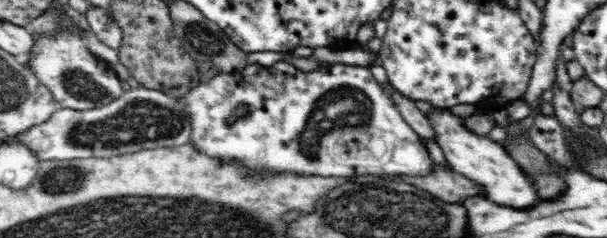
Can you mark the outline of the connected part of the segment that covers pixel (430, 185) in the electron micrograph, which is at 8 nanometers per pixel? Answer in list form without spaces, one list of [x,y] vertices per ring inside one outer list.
[[[436,166],[434,168],[434,176],[428,176],[428,178],[410,178],[410,176],[404,176],[404,178],[396,178],[396,180],[402,180],[402,182],[408,182],[408,184],[416,184],[418,188],[422,190],[428,190],[432,192],[434,196],[442,198],[444,202],[450,202],[450,200],[464,200],[466,198],[466,192],[478,192],[478,188],[474,188],[474,184],[470,184],[468,180],[462,180],[462,176],[458,176],[456,172],[452,170],[446,170],[446,168],[440,168]]]

